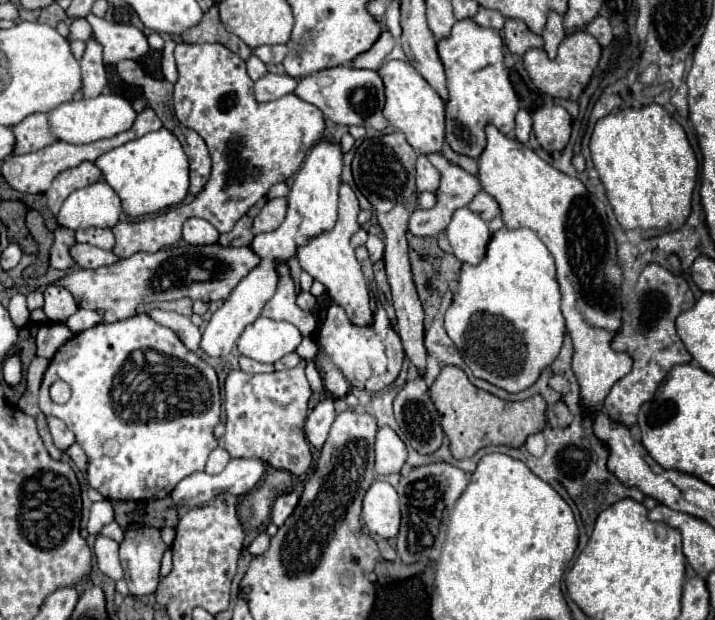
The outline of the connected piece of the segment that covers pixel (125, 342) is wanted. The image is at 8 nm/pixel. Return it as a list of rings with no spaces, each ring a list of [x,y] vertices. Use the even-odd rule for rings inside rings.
[[[137,314],[133,318],[121,320],[121,322],[113,322],[113,324],[97,324],[77,336],[73,336],[67,344],[63,344],[57,354],[53,356],[45,376],[43,376],[43,384],[41,384],[41,394],[39,394],[39,408],[45,416],[55,416],[59,420],[63,420],[75,434],[77,444],[85,450],[87,458],[89,458],[89,468],[87,468],[87,478],[91,488],[95,488],[103,498],[107,500],[133,500],[133,502],[141,502],[141,500],[155,500],[155,498],[165,498],[167,494],[171,494],[171,490],[189,474],[205,470],[205,462],[207,456],[213,448],[217,448],[217,438],[213,434],[213,428],[219,424],[219,414],[221,414],[221,394],[219,394],[219,380],[217,380],[217,372],[213,366],[209,366],[205,360],[201,360],[195,352],[187,350],[183,346],[183,342],[179,340],[179,336],[165,328],[159,326],[155,320],[151,320],[147,314]],[[55,380],[63,380],[71,386],[71,398],[67,404],[59,406],[51,400],[49,396],[49,386]]]

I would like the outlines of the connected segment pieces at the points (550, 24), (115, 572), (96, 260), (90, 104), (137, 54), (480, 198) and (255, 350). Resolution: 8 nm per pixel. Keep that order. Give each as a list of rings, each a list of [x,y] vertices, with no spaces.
[[[557,12],[549,14],[545,32],[543,32],[543,40],[545,40],[545,52],[549,58],[555,58],[559,44],[565,38],[565,30],[563,30],[563,16]]]
[[[101,534],[97,536],[97,542],[95,542],[95,556],[97,556],[97,564],[99,564],[99,570],[107,576],[111,576],[113,580],[121,580],[123,578],[123,568],[119,564],[119,554],[117,554],[117,548],[119,544],[111,538],[103,538]]]
[[[75,244],[71,248],[71,256],[81,268],[101,268],[119,262],[113,250],[103,250],[91,244]]]
[[[99,94],[97,98],[77,98],[77,100],[65,102],[55,110],[51,110],[47,116],[57,140],[63,140],[69,144],[89,144],[95,140],[117,136],[123,130],[131,130],[137,118],[137,112],[129,104],[129,100],[125,100],[119,94]]]
[[[87,14],[85,20],[93,26],[97,42],[103,46],[103,60],[105,64],[117,64],[123,58],[141,58],[149,52],[147,36],[127,24],[113,24],[105,18],[97,18],[95,14]]]
[[[483,190],[469,202],[469,210],[475,212],[475,214],[479,214],[485,222],[489,222],[489,220],[493,220],[495,216],[499,216],[499,204],[495,202],[493,196],[489,196],[489,194],[483,192]]]
[[[259,316],[239,338],[239,352],[257,362],[275,364],[301,344],[301,332],[289,322],[277,322]]]

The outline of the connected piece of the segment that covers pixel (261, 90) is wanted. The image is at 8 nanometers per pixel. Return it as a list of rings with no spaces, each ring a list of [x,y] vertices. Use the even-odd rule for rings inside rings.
[[[265,74],[255,82],[255,98],[259,102],[271,102],[293,92],[295,86],[297,78],[291,78],[287,74]]]

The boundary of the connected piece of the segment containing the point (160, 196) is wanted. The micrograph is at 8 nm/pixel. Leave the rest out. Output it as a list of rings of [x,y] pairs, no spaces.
[[[165,128],[149,132],[139,140],[131,140],[95,160],[105,182],[117,192],[123,202],[123,212],[131,218],[155,214],[177,206],[185,200],[189,190],[189,162],[179,140]]]

